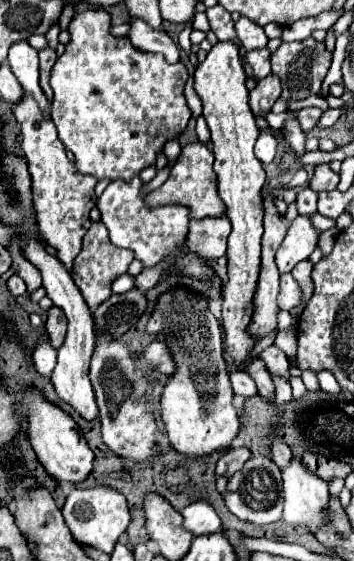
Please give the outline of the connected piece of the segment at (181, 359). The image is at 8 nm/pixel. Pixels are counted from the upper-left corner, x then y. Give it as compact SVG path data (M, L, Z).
M174 289L160 297L148 331L164 339L176 359L176 373L162 393L162 419L172 447L186 457L206 457L230 447L240 431L240 417L232 405L234 393L222 359L222 329L208 311L208 301L186 289Z

